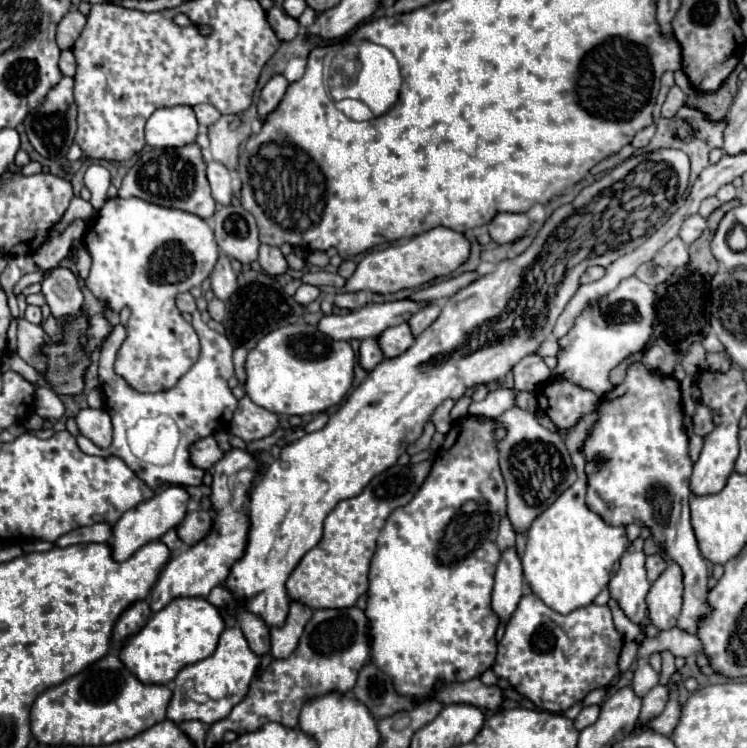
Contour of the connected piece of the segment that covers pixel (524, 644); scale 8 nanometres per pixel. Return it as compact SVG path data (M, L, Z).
M528 594L522 596L518 608L514 610L514 616L506 624L506 632L500 640L498 656L492 670L496 672L496 676L506 678L520 694L530 698L540 710L566 712L574 702L582 700L590 690L602 688L612 682L612 678L618 674L618 656L622 644L624 640L614 628L612 612L608 606L590 604L574 610L568 616L562 616L556 614L552 608L548 608L536 594Z

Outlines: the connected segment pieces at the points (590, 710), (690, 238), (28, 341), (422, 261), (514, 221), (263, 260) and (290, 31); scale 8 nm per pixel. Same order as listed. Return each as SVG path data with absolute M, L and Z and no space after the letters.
M584 706L582 708L582 712L576 716L576 720L574 720L574 726L576 726L576 730L584 730L586 726L590 726L590 724L594 724L596 722L596 718L598 718L598 714L600 714L600 706Z
M694 214L694 216L690 216L690 218L684 220L684 224L680 228L680 238L686 244L692 244L694 240L700 238L700 234L704 232L704 228L706 228L706 220L700 214Z
M24 318L18 320L18 354L38 372L46 370L46 356L40 352L44 342L50 342L50 336L40 326L34 326Z
M432 228L420 236L397 241L384 250L370 250L360 262L356 272L350 276L342 292L358 292L358 290L372 290L378 294L392 294L404 288L418 288L420 284L432 282L434 278L452 274L458 266L468 260L470 242L464 234L454 232L450 228Z
M498 214L488 224L488 232L496 244L510 244L522 238L528 226L530 226L530 220L526 214Z
M262 244L260 246L260 256L258 256L258 264L262 266L262 270L270 276L280 276L288 270L288 264L286 264L286 258L284 254L280 252L278 246L268 246L268 244Z
M280 8L268 10L268 22L270 22L270 26L274 28L274 32L278 34L278 38L280 38L282 42L296 38L298 28L300 28L298 20L292 18L292 16L288 16L288 14L282 12Z

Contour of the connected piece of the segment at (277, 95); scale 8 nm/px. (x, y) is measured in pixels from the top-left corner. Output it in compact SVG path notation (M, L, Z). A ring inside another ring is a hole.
M274 76L260 92L260 100L258 100L258 116L260 116L260 122L266 120L266 116L270 112L274 112L284 96L288 88L288 82L284 76Z

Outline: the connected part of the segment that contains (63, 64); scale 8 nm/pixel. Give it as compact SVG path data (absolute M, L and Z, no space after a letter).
M64 50L62 54L60 54L60 72L64 74L64 76L74 76L76 74L76 60L74 60L74 54L70 52L70 50Z

